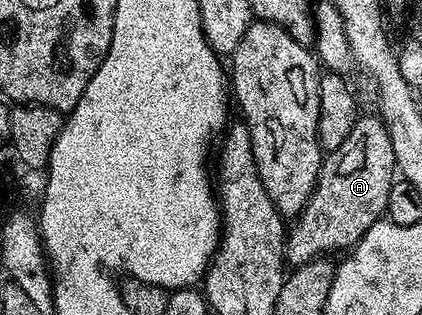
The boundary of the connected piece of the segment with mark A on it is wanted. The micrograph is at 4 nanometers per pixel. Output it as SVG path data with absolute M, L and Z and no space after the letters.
M360 115L353 130L349 130L349 138L345 138L345 142L337 146L337 150L326 153L317 186L303 213L292 223L295 225L292 228L290 225L289 235L285 240L285 256L290 263L292 260L292 265L300 266L328 254L335 254L331 252L342 253L354 248L367 233L369 226L373 226L386 213L389 190L397 179L397 165L391 130L378 115L375 116Z

